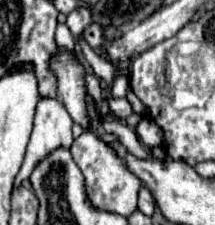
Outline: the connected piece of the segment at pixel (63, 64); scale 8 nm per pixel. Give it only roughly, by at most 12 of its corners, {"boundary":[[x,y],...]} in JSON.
{"boundary":[[58,48],[50,64],[58,98],[74,122],[90,126],[84,68]]}

